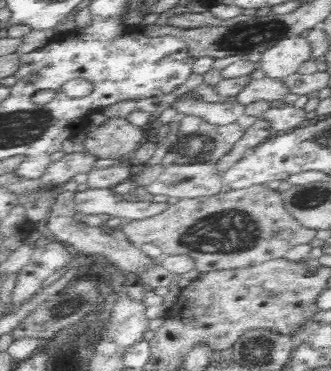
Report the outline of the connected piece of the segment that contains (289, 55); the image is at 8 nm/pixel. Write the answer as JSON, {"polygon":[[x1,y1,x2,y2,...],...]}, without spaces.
{"polygon":[[299,36,280,40,261,53,258,66,269,79,283,79,299,71,299,66,310,58,310,42]]}

